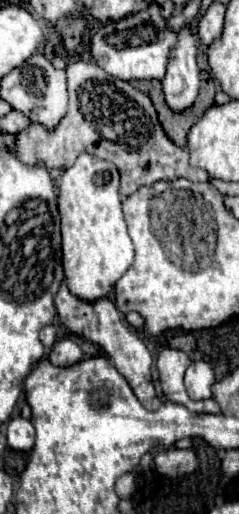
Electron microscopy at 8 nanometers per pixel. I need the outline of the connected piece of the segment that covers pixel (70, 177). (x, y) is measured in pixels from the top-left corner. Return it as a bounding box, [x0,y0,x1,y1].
[58,152,134,300]

